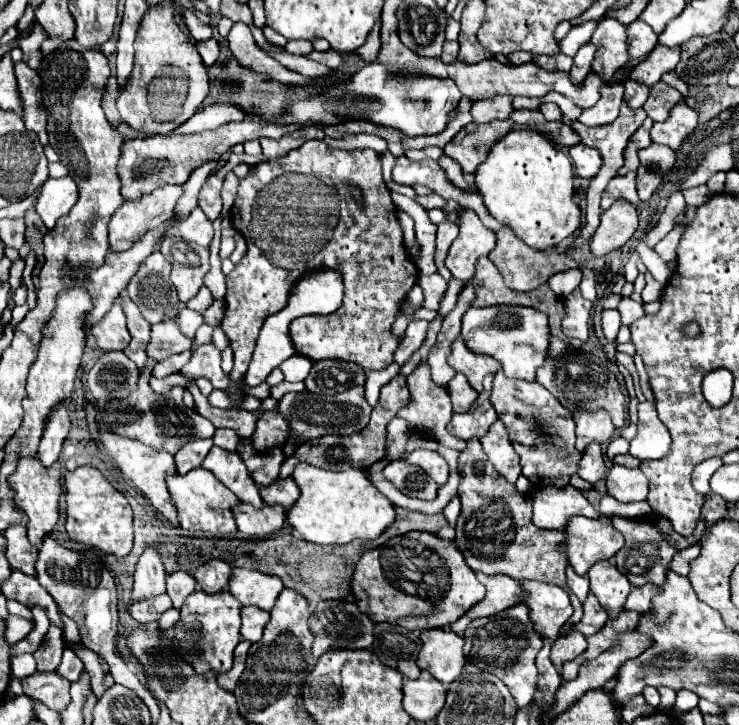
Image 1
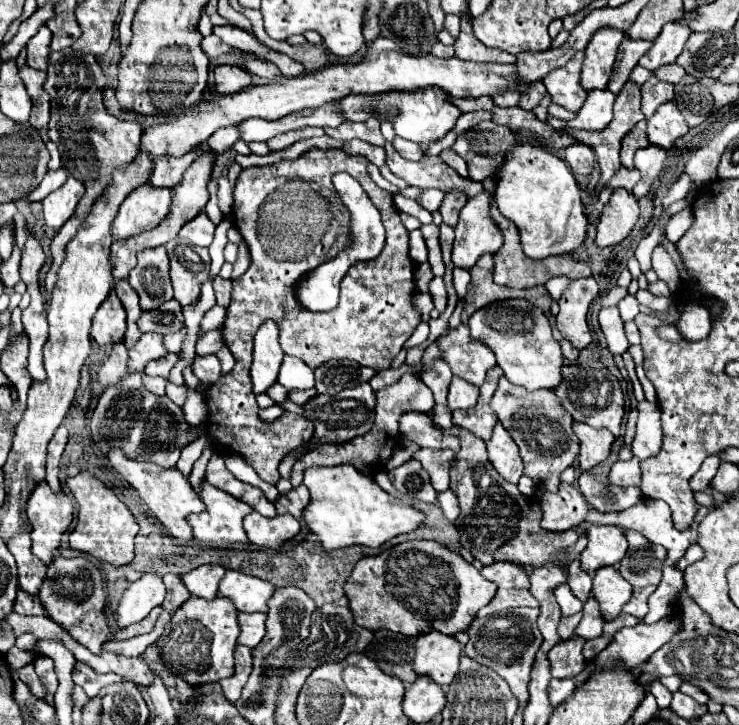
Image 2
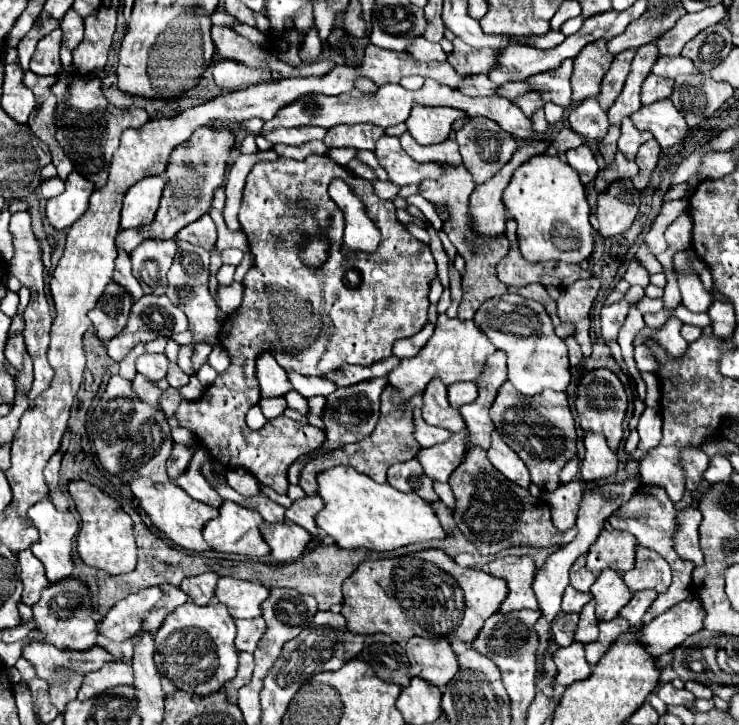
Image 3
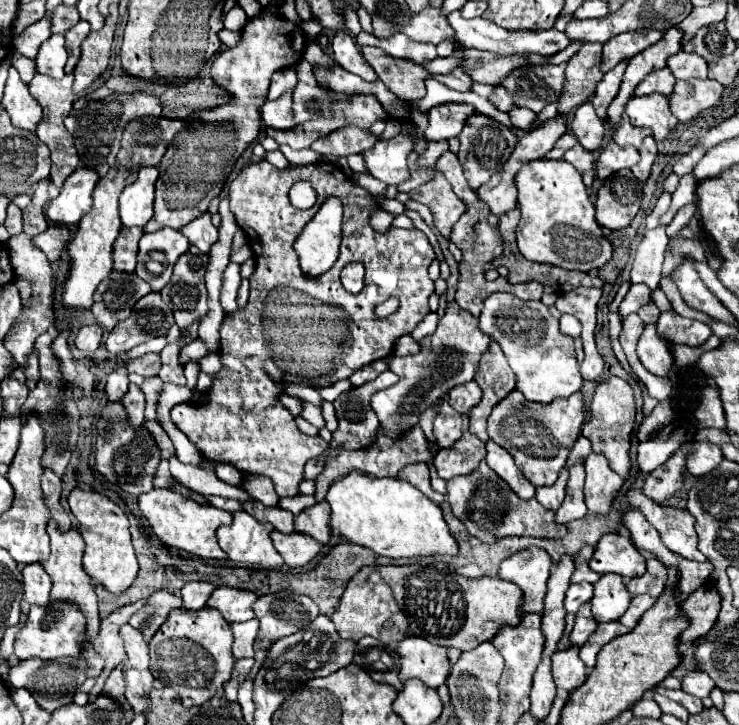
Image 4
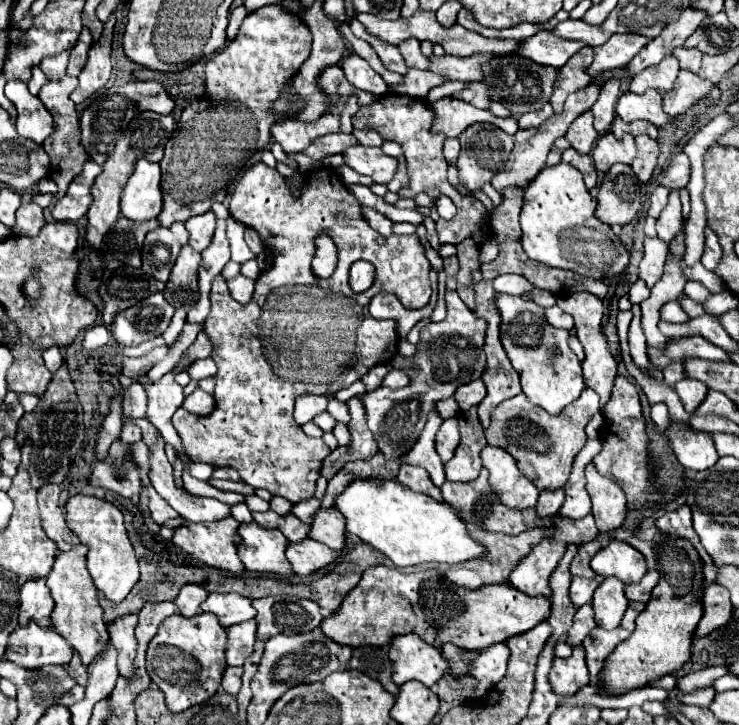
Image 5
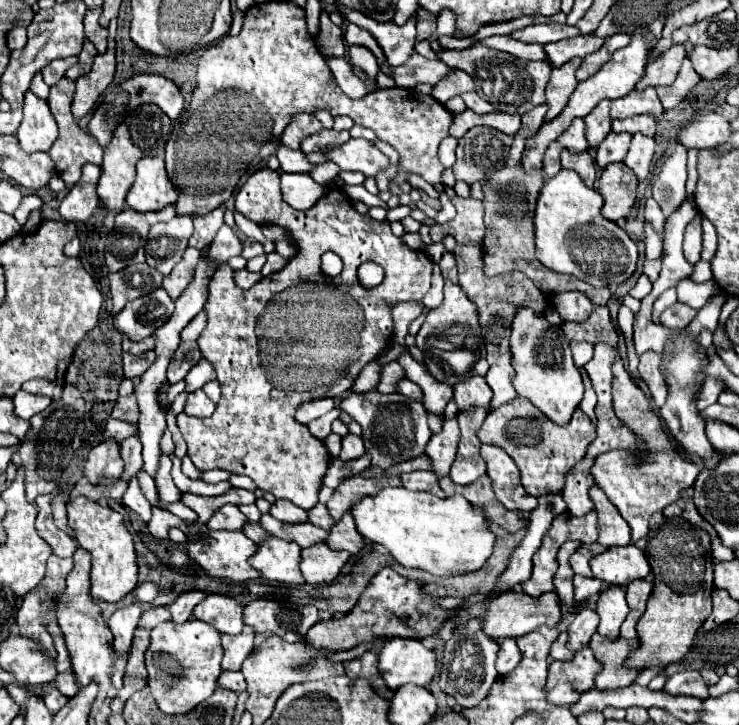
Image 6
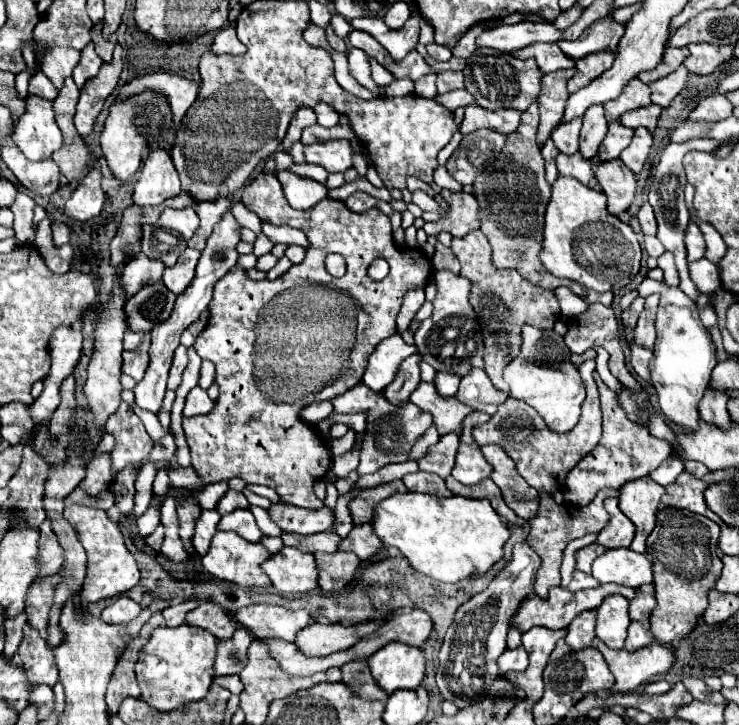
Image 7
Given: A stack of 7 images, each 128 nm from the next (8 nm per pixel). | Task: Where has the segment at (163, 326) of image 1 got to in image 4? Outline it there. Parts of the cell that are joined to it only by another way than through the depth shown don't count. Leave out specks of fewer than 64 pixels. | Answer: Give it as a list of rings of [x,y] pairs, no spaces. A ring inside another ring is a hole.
[[[120,364],[110,376],[108,376],[108,384],[106,384],[106,398],[110,402],[122,400],[124,394],[128,390],[128,372],[126,372],[126,364]]]

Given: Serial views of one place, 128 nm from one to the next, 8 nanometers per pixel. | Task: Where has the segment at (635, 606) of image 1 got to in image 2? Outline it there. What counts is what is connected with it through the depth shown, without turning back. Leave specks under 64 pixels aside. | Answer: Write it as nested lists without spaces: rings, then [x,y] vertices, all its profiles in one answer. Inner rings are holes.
[[[646,586],[646,588],[642,588],[642,590],[636,590],[636,592],[632,594],[632,598],[628,600],[628,604],[624,606],[624,612],[636,616],[638,620],[642,620],[644,614],[648,612],[648,604],[646,604],[646,600],[648,600],[648,596],[650,596],[654,590],[656,590],[654,586]]]

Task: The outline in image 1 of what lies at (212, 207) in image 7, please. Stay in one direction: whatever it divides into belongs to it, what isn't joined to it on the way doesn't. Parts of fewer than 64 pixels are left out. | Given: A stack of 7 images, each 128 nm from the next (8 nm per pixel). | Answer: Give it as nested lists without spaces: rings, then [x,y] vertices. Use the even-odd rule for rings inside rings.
[[[194,208],[190,212],[190,216],[176,226],[176,232],[186,242],[194,242],[194,244],[200,244],[200,246],[208,246],[212,236],[214,236],[212,220],[208,220],[206,214],[200,208]]]

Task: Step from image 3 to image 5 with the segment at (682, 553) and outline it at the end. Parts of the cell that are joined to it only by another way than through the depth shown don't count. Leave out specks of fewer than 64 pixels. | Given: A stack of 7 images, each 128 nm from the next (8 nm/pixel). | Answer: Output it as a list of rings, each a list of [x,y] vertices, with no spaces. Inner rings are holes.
[[[682,504],[678,510],[674,512],[666,512],[662,514],[658,520],[656,520],[656,526],[666,532],[666,534],[676,534],[680,538],[686,538],[694,544],[694,548],[698,550],[700,558],[704,562],[712,562],[710,554],[704,550],[704,546],[700,544],[700,538],[696,536],[694,528],[692,528],[692,512],[690,512],[690,506],[688,504]]]

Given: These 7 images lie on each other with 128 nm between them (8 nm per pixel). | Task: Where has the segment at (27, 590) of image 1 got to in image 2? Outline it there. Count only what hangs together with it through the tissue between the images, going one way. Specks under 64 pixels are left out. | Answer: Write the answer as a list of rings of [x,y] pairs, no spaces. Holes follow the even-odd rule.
[[[18,592],[18,598],[16,598],[16,604],[14,604],[14,612],[18,614],[44,614],[44,608],[40,604],[40,598],[38,596],[28,596],[26,592]]]

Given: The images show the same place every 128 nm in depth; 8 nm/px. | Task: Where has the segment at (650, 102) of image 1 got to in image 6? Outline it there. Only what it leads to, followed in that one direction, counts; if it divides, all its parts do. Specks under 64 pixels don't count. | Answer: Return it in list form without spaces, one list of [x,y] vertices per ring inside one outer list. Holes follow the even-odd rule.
[[[672,46],[670,50],[666,50],[662,56],[654,58],[648,64],[644,78],[640,80],[640,84],[636,84],[636,90],[644,90],[648,86],[672,84],[672,80],[676,78],[676,72],[680,70],[680,64],[684,58],[686,58],[684,46]]]

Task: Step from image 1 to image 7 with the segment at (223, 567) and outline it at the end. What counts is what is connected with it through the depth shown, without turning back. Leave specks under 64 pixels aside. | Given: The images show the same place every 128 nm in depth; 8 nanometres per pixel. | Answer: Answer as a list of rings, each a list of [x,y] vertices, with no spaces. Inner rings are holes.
[[[186,600],[182,604],[176,604],[176,606],[170,606],[166,610],[162,610],[162,616],[166,620],[166,626],[182,626],[184,624],[184,618],[186,614],[196,608],[200,602],[198,600]]]

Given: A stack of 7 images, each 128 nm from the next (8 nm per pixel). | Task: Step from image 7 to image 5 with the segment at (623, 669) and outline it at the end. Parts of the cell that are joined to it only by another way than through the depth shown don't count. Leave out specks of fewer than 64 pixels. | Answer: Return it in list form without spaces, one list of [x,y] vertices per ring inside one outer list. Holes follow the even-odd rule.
[[[594,628],[588,634],[588,638],[584,640],[584,650],[586,650],[586,664],[588,664],[588,670],[590,670],[592,684],[598,684],[598,676],[604,668],[606,658],[628,636],[630,634],[624,632],[624,628],[616,628],[616,632],[606,632],[604,628]]]

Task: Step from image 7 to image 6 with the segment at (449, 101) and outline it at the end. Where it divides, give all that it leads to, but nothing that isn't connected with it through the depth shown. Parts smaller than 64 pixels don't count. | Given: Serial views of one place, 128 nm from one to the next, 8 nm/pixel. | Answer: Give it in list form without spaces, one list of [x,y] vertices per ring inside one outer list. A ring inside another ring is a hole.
[[[466,92],[466,94],[462,94],[462,100],[464,100],[466,106],[468,106],[470,110],[474,110],[476,114],[488,114],[488,112],[494,110],[492,104],[484,102],[484,98],[480,98],[476,92]]]

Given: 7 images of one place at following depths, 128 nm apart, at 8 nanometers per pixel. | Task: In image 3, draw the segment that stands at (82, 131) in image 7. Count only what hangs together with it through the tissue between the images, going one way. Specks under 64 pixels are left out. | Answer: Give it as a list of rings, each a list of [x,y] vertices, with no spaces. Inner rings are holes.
[[[116,6],[98,8],[98,16],[86,18],[84,26],[84,40],[74,50],[74,68],[82,76],[106,66],[112,34],[116,28]]]

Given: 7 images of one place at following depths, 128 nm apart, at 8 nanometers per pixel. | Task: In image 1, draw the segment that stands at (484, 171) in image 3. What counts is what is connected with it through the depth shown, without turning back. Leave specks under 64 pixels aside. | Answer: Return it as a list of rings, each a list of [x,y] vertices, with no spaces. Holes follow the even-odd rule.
[[[496,120],[492,124],[468,124],[444,146],[444,154],[454,158],[462,166],[464,174],[474,174],[476,168],[486,160],[492,146],[512,128],[512,120]]]

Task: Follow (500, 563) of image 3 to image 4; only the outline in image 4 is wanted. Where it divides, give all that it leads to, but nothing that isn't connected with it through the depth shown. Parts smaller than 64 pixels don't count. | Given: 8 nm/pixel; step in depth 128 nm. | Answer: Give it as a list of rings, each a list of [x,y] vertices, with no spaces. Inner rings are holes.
[[[526,548],[500,564],[500,578],[514,582],[524,592],[524,612],[542,612],[552,558],[542,548]]]

